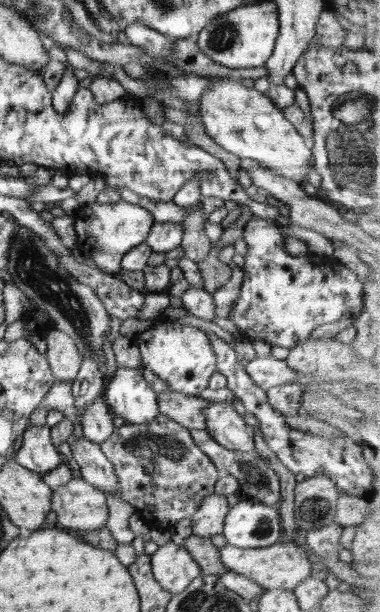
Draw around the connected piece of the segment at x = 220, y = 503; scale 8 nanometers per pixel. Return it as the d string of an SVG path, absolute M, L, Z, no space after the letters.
M216 493L206 496L192 516L193 537L206 540L223 534L224 518L228 510L230 507L225 496Z

